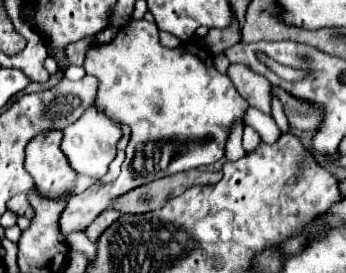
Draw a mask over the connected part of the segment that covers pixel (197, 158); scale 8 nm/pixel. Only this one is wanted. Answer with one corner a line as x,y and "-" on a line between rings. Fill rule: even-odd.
144,18
130,20
124,28
120,28
118,36
110,44
92,46
86,54
84,70
86,74
96,76
100,82
96,108
102,110
108,118
128,124
132,130
132,136
126,148
126,160
122,164
120,176
110,184
96,182
68,202
60,222
66,236
68,232
76,232
78,228
86,230
88,224
96,216
100,216
100,212
114,206
114,200
118,196
124,196
142,184
220,160
224,156
224,146
226,146
226,138
230,134
232,122
242,118
242,112
248,108
246,100
238,94
232,80
214,68
210,52
204,50
202,54
202,48
196,42
186,42
174,50
164,48
158,42
158,26

